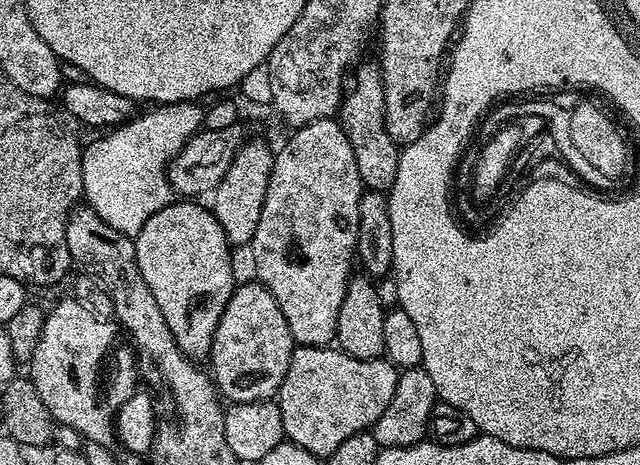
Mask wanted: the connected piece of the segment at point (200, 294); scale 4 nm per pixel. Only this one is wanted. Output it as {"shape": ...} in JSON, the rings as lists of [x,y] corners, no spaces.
{"shape":[[[178,198],[164,206],[164,210],[152,214],[152,218],[144,222],[133,241],[140,274],[144,282],[148,282],[148,290],[152,290],[152,298],[156,298],[160,314],[164,314],[164,322],[168,322],[168,330],[172,330],[176,346],[180,346],[182,353],[191,360],[205,361],[210,354],[220,314],[224,314],[224,306],[228,306],[228,298],[232,298],[236,287],[234,260],[230,257],[232,245],[228,242],[224,230],[220,230],[220,222],[216,222],[213,211],[207,205],[205,208],[202,202]]]}

